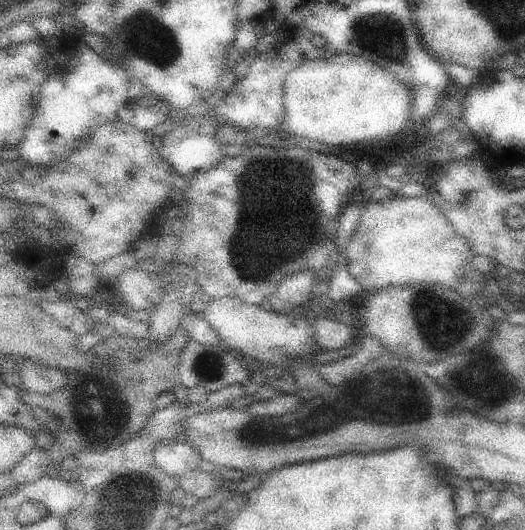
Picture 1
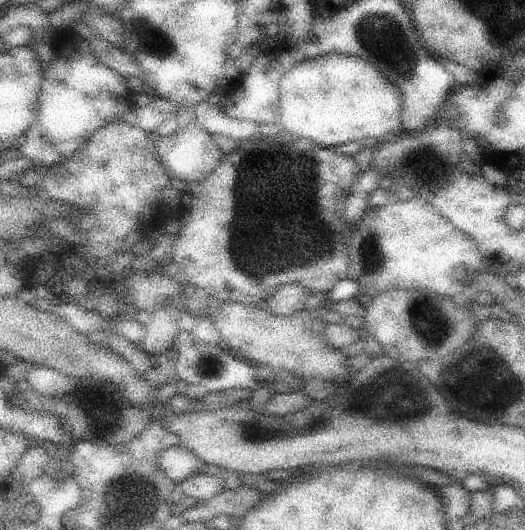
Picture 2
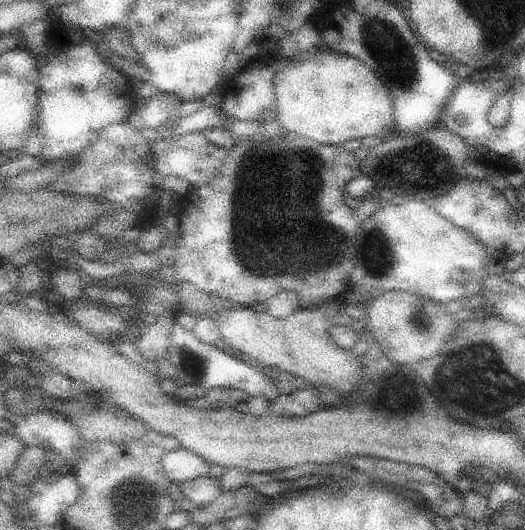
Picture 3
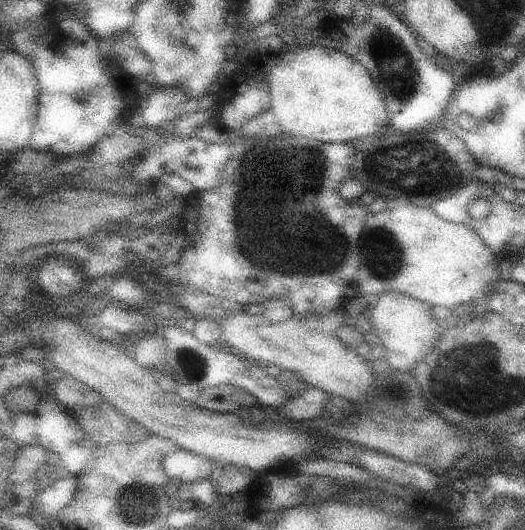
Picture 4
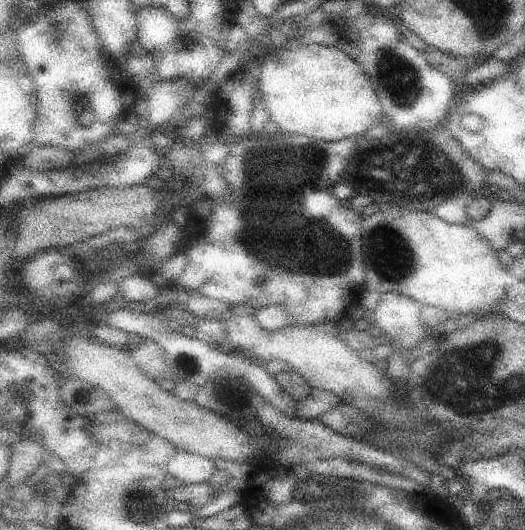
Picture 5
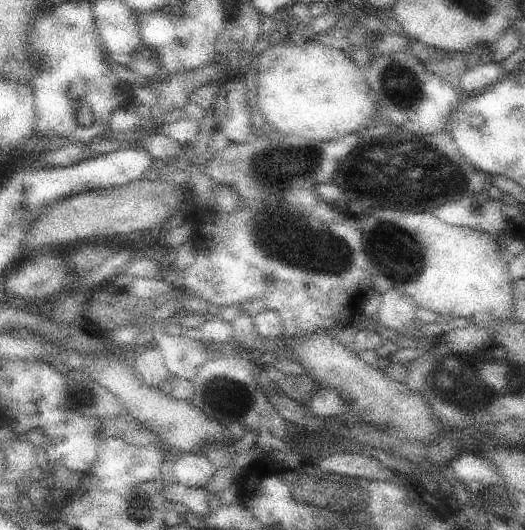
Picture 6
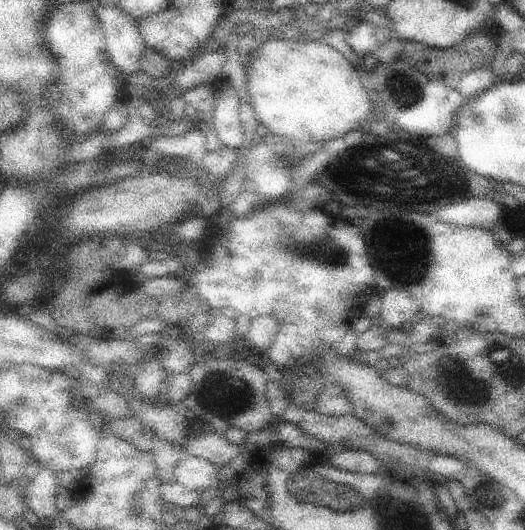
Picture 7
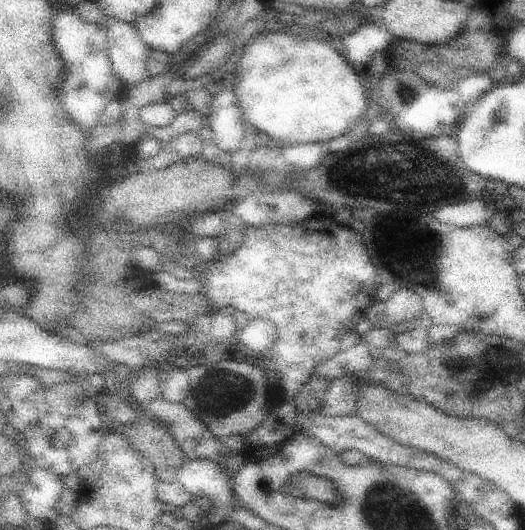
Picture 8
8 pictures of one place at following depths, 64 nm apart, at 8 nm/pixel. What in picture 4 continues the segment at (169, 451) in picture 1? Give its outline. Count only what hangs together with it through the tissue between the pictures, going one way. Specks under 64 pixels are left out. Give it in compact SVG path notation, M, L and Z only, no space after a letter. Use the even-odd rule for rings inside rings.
M178 448L164 459L164 468L169 478L179 482L198 482L208 480L215 463L202 458L195 452Z

